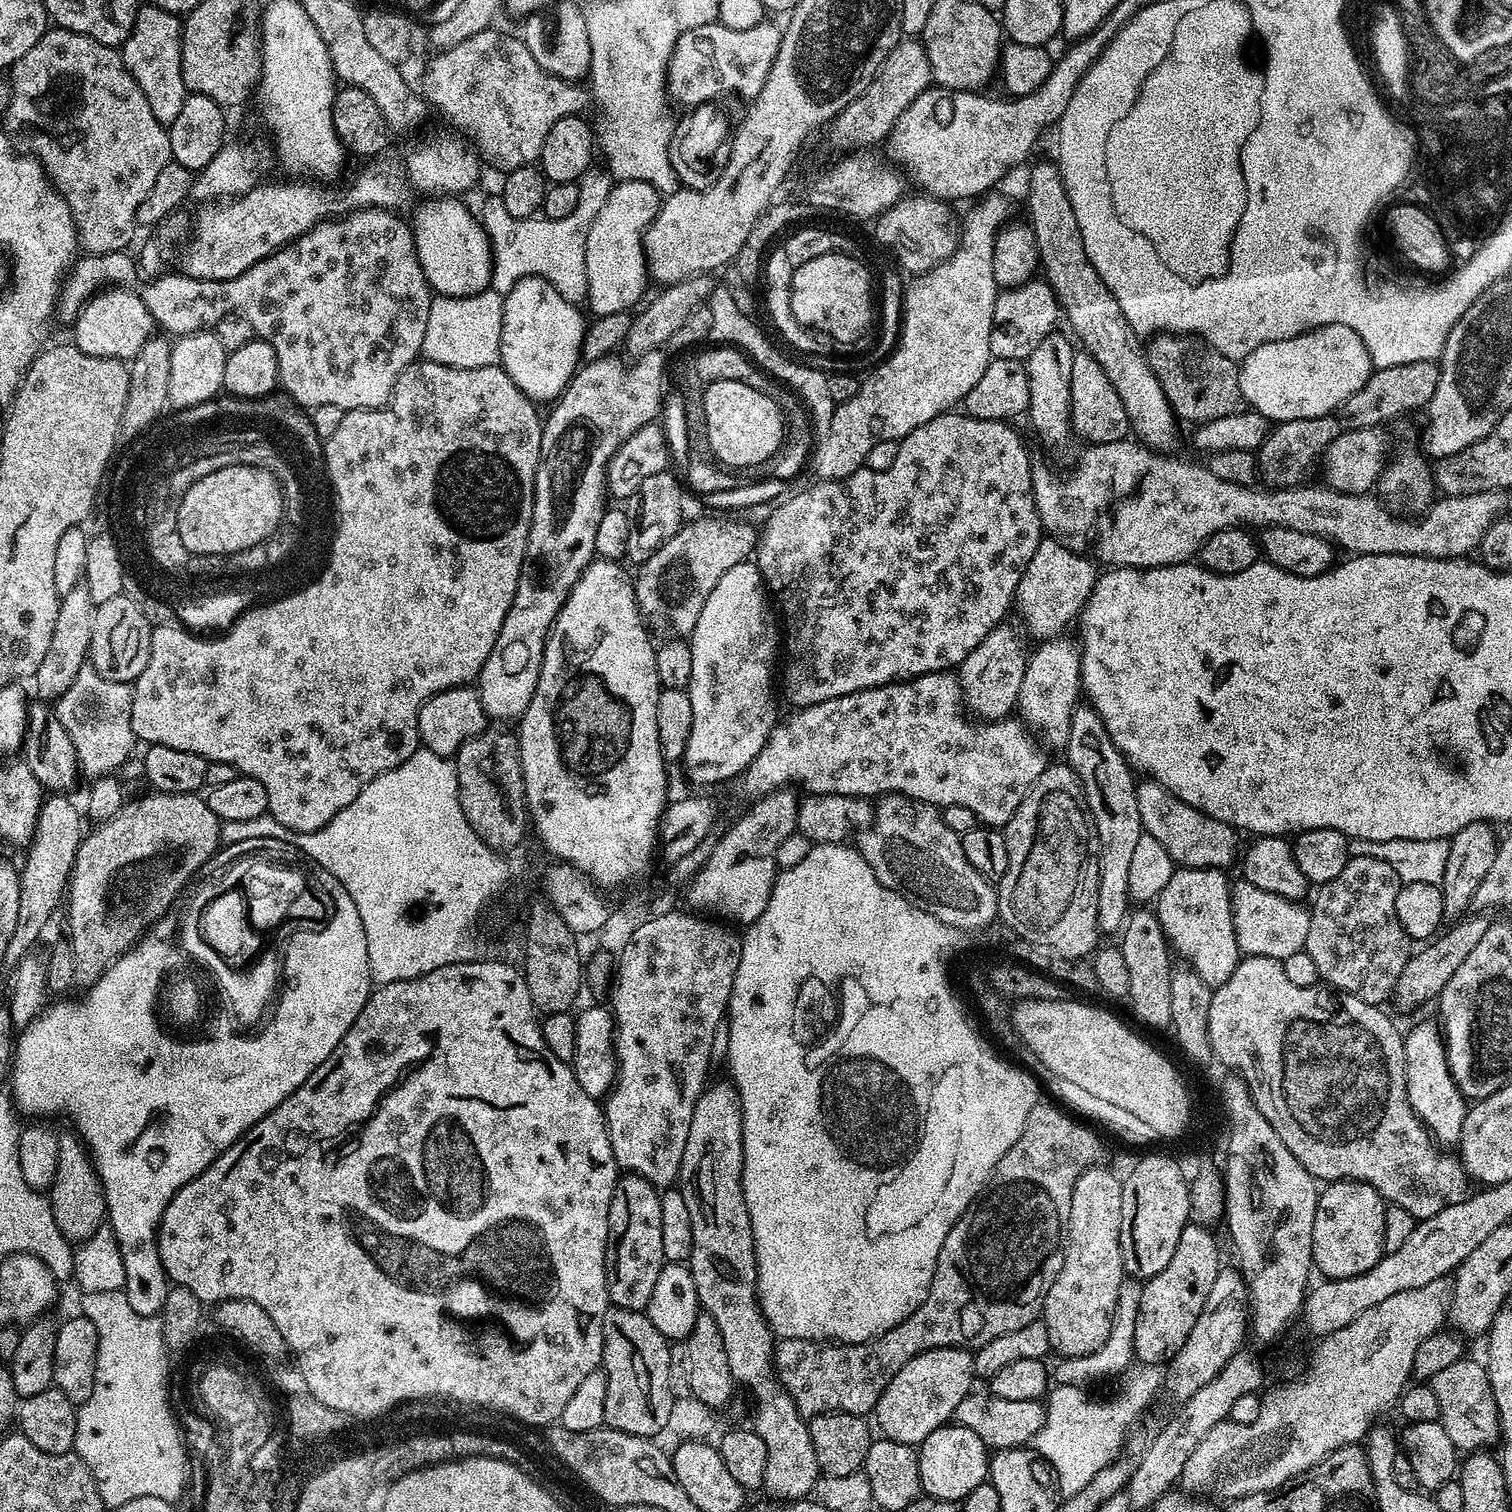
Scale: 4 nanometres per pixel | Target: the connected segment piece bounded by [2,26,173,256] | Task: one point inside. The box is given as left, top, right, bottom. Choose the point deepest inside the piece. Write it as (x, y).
(84, 117)

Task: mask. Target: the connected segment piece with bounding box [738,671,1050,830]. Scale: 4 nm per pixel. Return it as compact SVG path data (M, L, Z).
M951 671L931 672L925 676L914 676L910 680L902 680L895 684L883 684L877 688L858 690L854 694L846 694L842 698L830 698L826 702L818 702L814 706L797 708L788 716L779 721L773 728L768 740L762 746L759 754L752 759L750 766L745 768L738 777L740 792L747 798L759 798L770 794L774 790L785 786L801 784L808 794L818 796L855 796L857 798L879 798L889 794L909 796L912 800L921 800L927 804L935 804L941 809L946 806L966 806L966 810L974 810L977 821L981 825L1003 829L1005 824L1014 818L1014 810L1022 806L1022 798L1032 789L1032 784L1048 767L1049 757L1044 757L1045 749L1036 745L1037 737L1033 735L1027 724L1019 718L1005 718L991 722L981 722L973 718L966 711L964 692L960 689L960 681Z

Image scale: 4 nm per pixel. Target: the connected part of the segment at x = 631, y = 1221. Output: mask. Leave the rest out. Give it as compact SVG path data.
M624 1174L616 1181L616 1189L614 1190L614 1198L610 1198L610 1218L608 1219L608 1245L606 1246L606 1254L604 1255L604 1265L606 1266L606 1286L608 1287L608 1299L615 1307L625 1308L626 1310L634 1310L635 1312L644 1312L650 1302L650 1294L654 1294L654 1285L658 1283L658 1274L662 1274L666 1263L662 1254L662 1202L660 1201L661 1193L653 1184L646 1182L646 1178L641 1176L633 1176Z

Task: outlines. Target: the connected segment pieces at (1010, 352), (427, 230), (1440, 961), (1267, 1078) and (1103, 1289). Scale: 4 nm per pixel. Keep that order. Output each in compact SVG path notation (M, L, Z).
M1033 278L1017 288L1005 288L994 302L994 322L990 326L990 350L995 359L1027 361L1028 355L1042 342L1044 336L1057 331L1056 323L1061 323L1060 303L1043 278Z
M452 196L428 198L420 202L424 204L418 205L416 213L410 216L413 242L416 243L417 260L422 274L428 280L432 292L441 296L468 296L468 260L474 254L474 236L472 240L474 212L471 212L460 200L463 199Z
M1468 914L1457 919L1453 923L1456 925L1448 933L1445 931L1443 934L1437 935L1435 939L1421 947L1424 948L1421 952L1413 951L1409 955L1402 974L1398 974L1398 982L1396 983L1394 1001L1396 1000L1398 1007L1416 1008L1419 1004L1426 1003L1427 1000L1435 1001L1439 997L1446 982L1450 982L1454 970L1458 970L1458 966L1462 966L1462 962L1466 962L1466 954L1470 954L1470 950L1474 950L1474 946L1478 946L1482 934L1486 934L1490 920L1489 917L1484 916L1487 915Z
M1244 956L1237 964L1234 974L1226 982L1222 982L1212 993L1210 1002L1210 1046L1212 1055L1218 1061L1228 1067L1233 1073L1239 1075L1241 1080L1246 1082L1246 1086L1251 1090L1254 1102L1258 1110L1262 1110L1262 1118L1274 1126L1274 1134L1286 1142L1286 1150L1302 1162L1302 1166L1311 1176L1316 1177L1320 1182L1331 1182L1333 1180L1361 1180L1374 1190L1389 1204L1402 1206L1402 1210L1410 1210L1410 1214L1415 1220L1422 1221L1438 1214L1448 1204L1457 1204L1468 1199L1470 1195L1470 1177L1464 1171L1463 1164L1455 1155L1447 1156L1447 1151L1441 1150L1436 1141L1433 1140L1431 1132L1419 1118L1416 1111L1410 1106L1408 1101L1408 1091L1406 1090L1406 1074L1404 1073L1404 1036L1402 1032L1392 1025L1390 1017L1384 1013L1383 1007L1362 1002L1362 998L1354 998L1345 992L1337 992L1328 986L1317 986L1314 988L1303 988L1297 986L1295 982L1290 982L1284 969L1283 960L1274 958L1262 958L1261 956Z
M1058 1284L1050 1286L1050 1294L1046 1294L1042 1319L1050 1334L1051 1351L1060 1352L1061 1357L1085 1356L1106 1338L1110 1338L1112 1323L1116 1318L1118 1306L1117 1284Z

